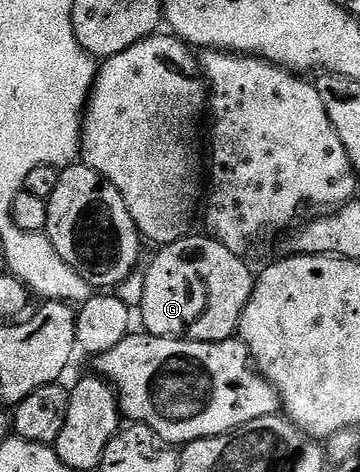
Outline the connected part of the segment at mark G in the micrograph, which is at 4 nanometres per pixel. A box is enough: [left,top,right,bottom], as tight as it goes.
[140,233,256,343]

